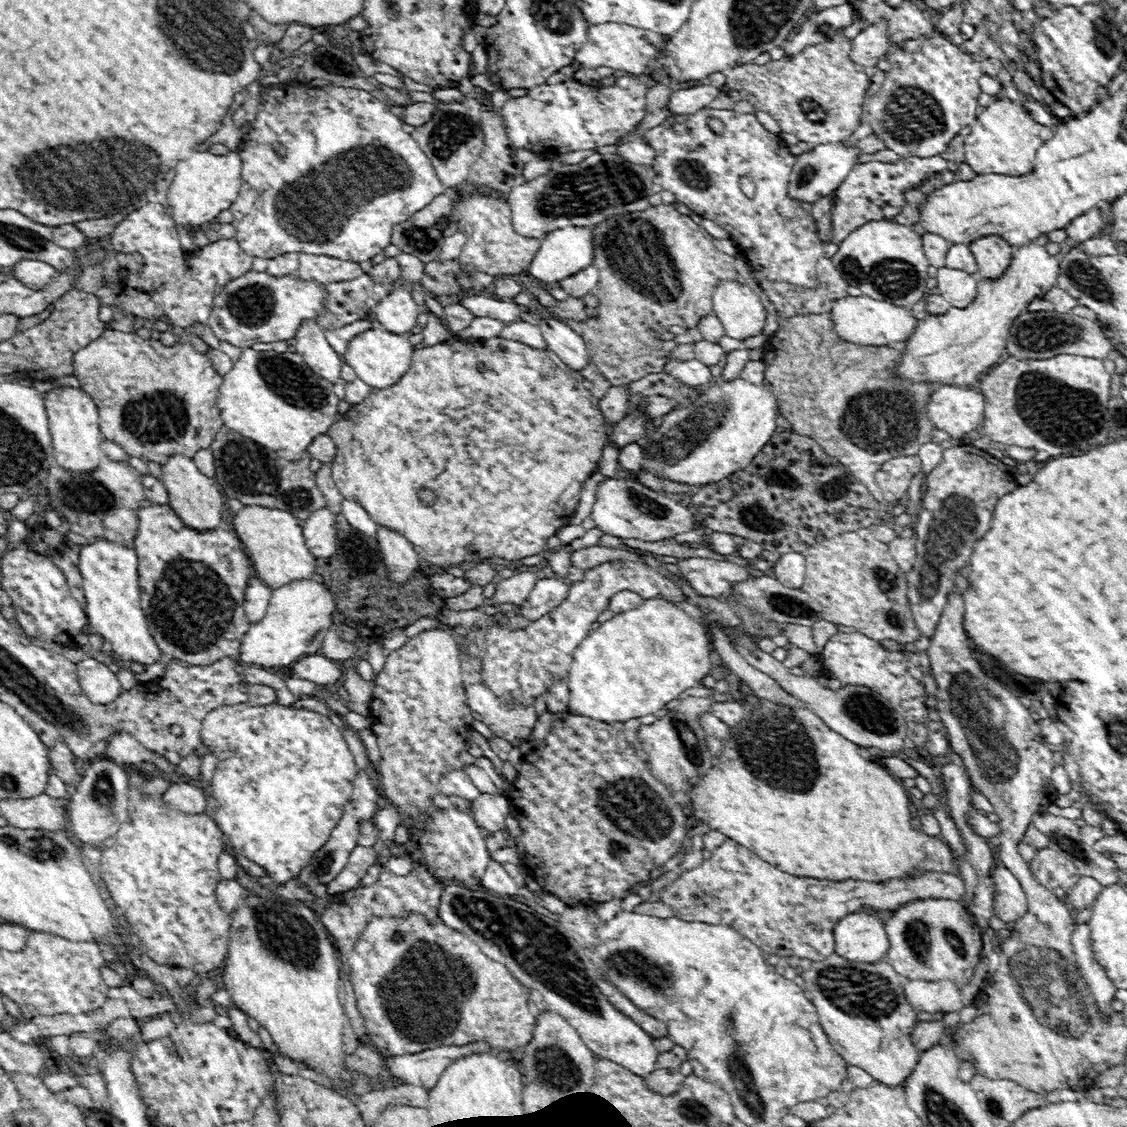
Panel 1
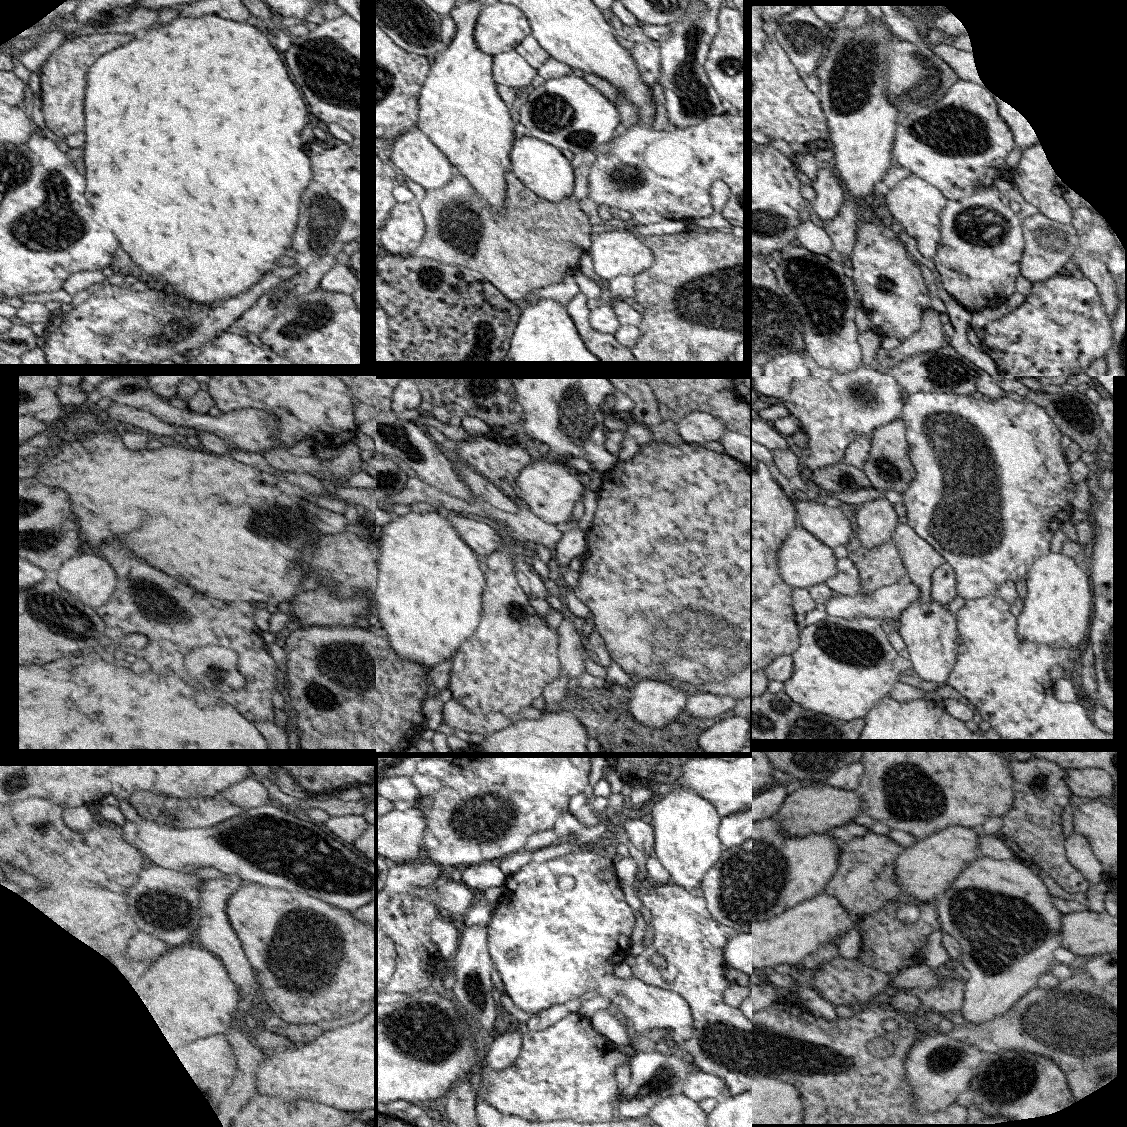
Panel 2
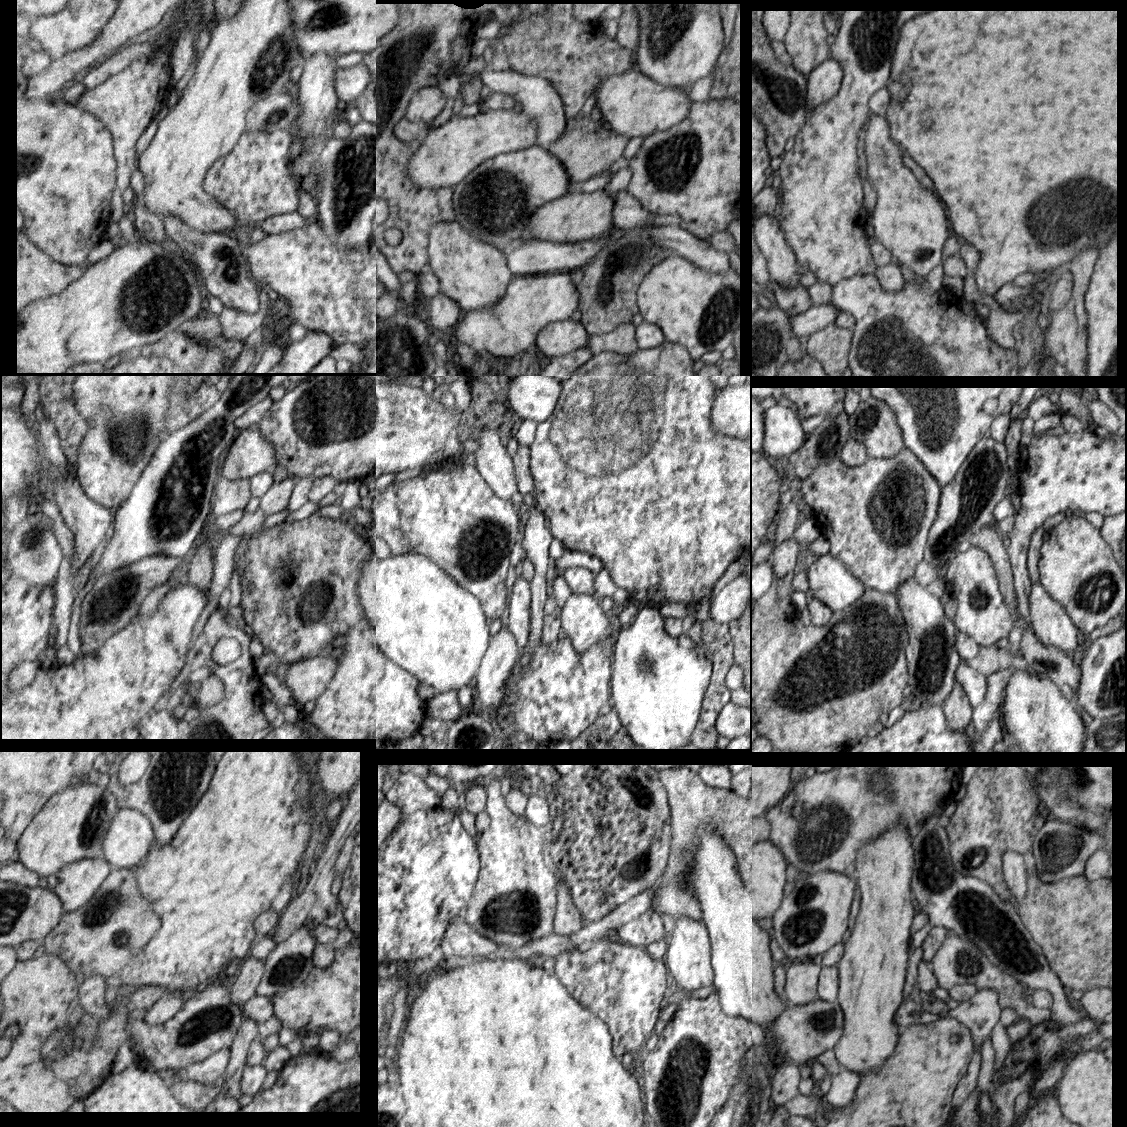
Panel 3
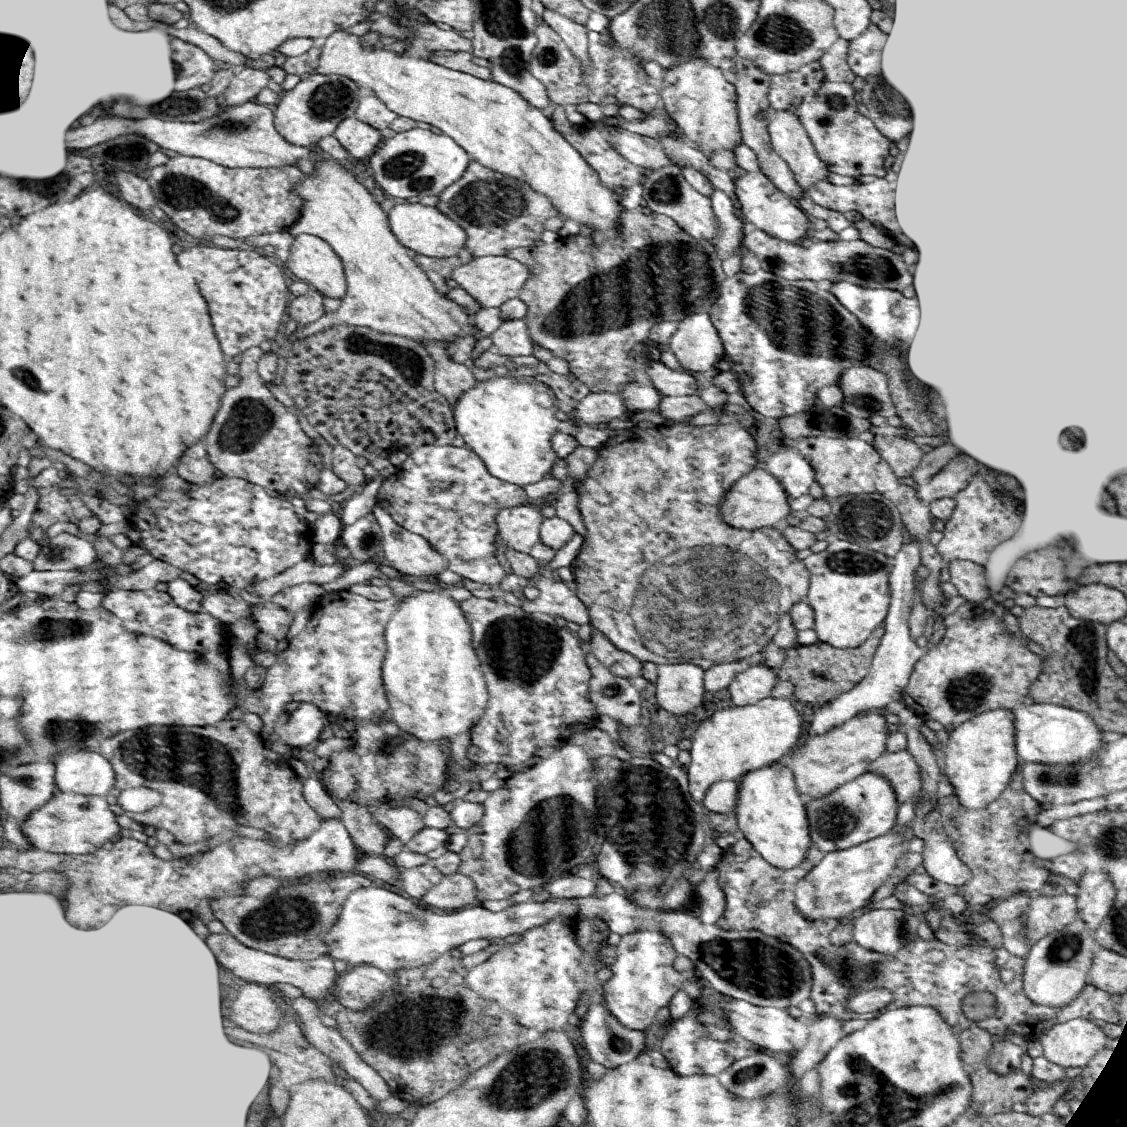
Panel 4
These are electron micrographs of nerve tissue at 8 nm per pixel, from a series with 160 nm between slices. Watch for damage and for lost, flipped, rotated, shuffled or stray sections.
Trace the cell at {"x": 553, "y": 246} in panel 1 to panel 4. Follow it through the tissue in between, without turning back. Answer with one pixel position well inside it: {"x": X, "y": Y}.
{"x": 696, "y": 348}

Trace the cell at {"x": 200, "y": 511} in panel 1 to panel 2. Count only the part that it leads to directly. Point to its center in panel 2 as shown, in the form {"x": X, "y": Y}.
{"x": 818, "y": 807}

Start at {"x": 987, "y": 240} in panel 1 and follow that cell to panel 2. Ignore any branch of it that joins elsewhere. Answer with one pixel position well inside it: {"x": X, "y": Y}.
{"x": 498, "y": 28}

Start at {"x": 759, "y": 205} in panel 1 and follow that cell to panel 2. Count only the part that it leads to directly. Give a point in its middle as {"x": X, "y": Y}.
{"x": 653, "y": 175}

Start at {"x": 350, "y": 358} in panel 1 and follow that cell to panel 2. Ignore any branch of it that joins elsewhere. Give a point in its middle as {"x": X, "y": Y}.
{"x": 803, "y": 561}

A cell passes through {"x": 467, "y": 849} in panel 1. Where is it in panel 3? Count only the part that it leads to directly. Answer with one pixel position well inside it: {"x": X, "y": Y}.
{"x": 250, "y": 454}

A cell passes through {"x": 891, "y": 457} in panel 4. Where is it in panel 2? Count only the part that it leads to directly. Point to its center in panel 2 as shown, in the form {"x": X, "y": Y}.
{"x": 919, "y": 561}

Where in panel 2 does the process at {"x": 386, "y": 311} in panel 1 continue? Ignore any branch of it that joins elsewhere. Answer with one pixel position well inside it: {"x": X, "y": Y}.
{"x": 829, "y": 524}

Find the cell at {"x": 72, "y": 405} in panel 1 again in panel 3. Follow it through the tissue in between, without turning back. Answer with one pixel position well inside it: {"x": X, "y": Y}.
{"x": 635, "y": 107}

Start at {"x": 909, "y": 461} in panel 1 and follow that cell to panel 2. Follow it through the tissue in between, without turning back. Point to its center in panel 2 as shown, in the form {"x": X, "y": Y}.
{"x": 405, "y": 228}

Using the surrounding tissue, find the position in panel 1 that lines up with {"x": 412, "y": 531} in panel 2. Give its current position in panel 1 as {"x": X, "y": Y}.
{"x": 686, "y": 656}

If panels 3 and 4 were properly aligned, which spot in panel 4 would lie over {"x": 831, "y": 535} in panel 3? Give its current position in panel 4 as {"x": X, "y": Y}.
{"x": 743, "y": 358}

